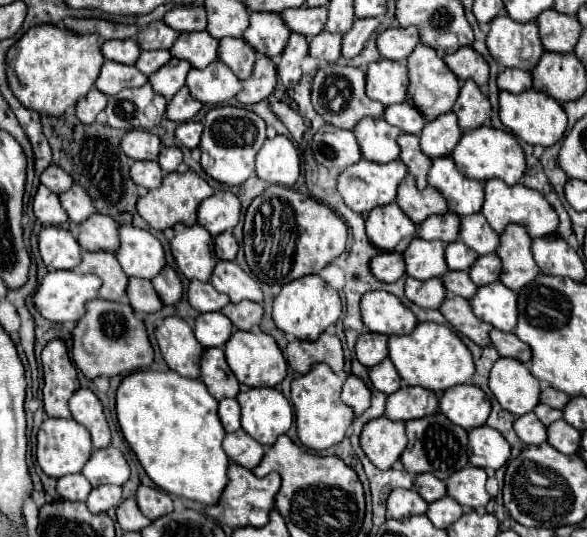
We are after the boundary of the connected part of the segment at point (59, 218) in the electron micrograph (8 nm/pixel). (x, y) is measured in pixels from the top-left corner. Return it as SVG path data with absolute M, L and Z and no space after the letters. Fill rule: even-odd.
M39 186L35 198L33 198L33 212L35 216L43 222L43 224L65 224L69 218L67 218L67 212L63 210L61 202L59 202L59 196L53 194L47 186Z

